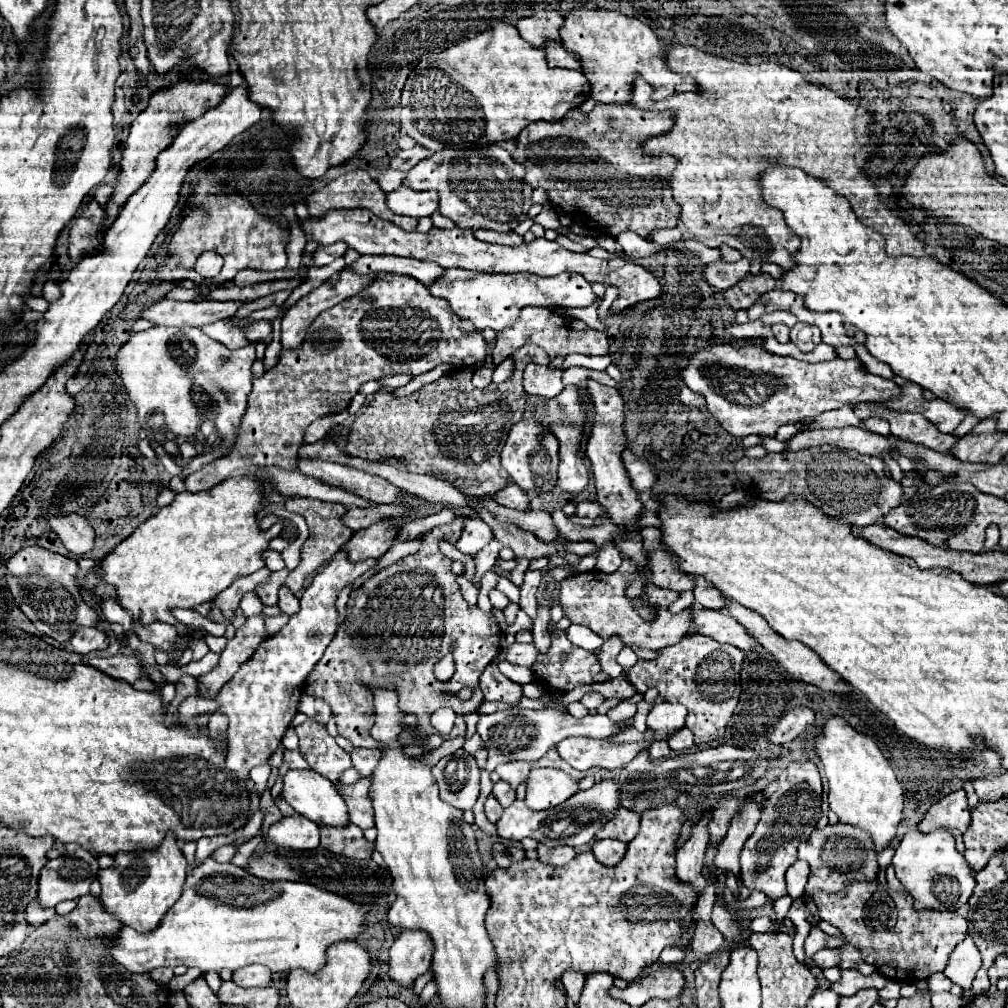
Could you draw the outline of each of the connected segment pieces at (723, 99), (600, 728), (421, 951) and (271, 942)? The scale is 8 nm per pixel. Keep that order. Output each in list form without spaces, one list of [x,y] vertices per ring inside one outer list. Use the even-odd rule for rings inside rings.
[[[669,43],[665,49],[665,63],[669,63],[671,71],[677,71],[679,75],[691,75],[695,83],[701,87],[701,91],[693,93],[681,93],[673,95],[663,101],[653,101],[653,87],[645,83],[645,79],[637,79],[633,83],[633,95],[629,105],[641,107],[641,109],[653,109],[653,111],[673,111],[673,129],[665,135],[655,135],[645,139],[641,145],[641,151],[647,155],[655,155],[657,151],[669,153],[677,159],[677,165],[673,169],[673,175],[669,179],[669,189],[673,193],[673,201],[681,207],[679,213],[679,225],[683,229],[684,239],[695,239],[709,247],[719,247],[721,243],[739,249],[743,257],[747,259],[761,259],[763,257],[771,263],[777,263],[781,269],[793,267],[791,253],[797,251],[799,241],[795,235],[787,229],[781,211],[775,211],[773,207],[767,207],[761,199],[761,191],[757,185],[757,175],[763,169],[763,159],[773,159],[781,165],[799,167],[811,176],[828,181],[837,181],[839,193],[848,197],[863,195],[864,207],[857,217],[861,223],[865,223],[871,229],[877,229],[887,239],[887,253],[891,257],[897,255],[925,255],[921,241],[915,239],[915,235],[909,231],[909,227],[889,211],[889,207],[880,201],[875,184],[869,181],[865,171],[865,159],[871,155],[873,145],[881,141],[869,139],[869,123],[873,121],[873,115],[865,111],[863,107],[855,107],[849,101],[837,97],[833,91],[813,85],[801,77],[799,71],[793,71],[779,63],[761,63],[761,65],[741,65],[735,61],[729,61],[725,57],[707,55],[695,45],[683,45],[683,43]],[[747,225],[747,231],[735,231],[739,227]]]
[[[561,705],[553,707],[543,707],[543,709],[505,709],[505,711],[495,711],[491,715],[481,715],[477,723],[477,733],[483,737],[489,757],[487,757],[487,771],[491,773],[497,765],[501,763],[515,763],[515,761],[525,761],[525,763],[537,763],[549,749],[553,749],[561,739],[571,737],[571,735],[583,735],[583,737],[611,737],[621,731],[625,723],[633,723],[633,719],[613,723],[607,715],[587,715],[583,719],[575,719],[565,711]]]
[[[403,931],[389,949],[389,979],[409,989],[431,967],[433,943],[425,931]]]
[[[209,857],[201,865],[193,867],[193,871],[189,871],[183,885],[183,895],[153,931],[139,933],[131,927],[121,927],[115,937],[91,937],[87,939],[87,943],[105,947],[109,955],[131,973],[149,973],[161,967],[175,969],[177,965],[197,967],[203,973],[221,969],[237,971],[255,963],[265,965],[267,969],[277,973],[297,967],[315,973],[321,965],[325,965],[325,949],[329,945],[341,939],[355,939],[361,931],[363,913],[351,899],[341,899],[341,895],[333,895],[307,883],[255,879],[255,875],[249,875],[249,871],[243,867],[237,867],[233,863],[217,863]]]

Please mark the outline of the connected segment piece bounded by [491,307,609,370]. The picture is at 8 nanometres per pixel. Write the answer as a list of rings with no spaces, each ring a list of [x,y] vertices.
[[[523,307],[519,313],[519,319],[513,327],[507,327],[503,331],[497,333],[497,345],[491,353],[493,358],[492,370],[495,369],[507,355],[513,355],[519,347],[523,347],[525,343],[535,343],[539,347],[543,347],[549,355],[549,369],[561,369],[563,359],[569,353],[583,353],[583,355],[605,355],[609,353],[609,339],[605,333],[595,331],[591,327],[587,327],[583,321],[573,321],[569,317],[561,317],[553,311],[549,311],[547,307]]]

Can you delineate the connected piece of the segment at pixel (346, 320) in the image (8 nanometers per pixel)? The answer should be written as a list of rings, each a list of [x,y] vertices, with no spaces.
[[[379,273],[377,279],[373,279],[371,285],[353,295],[353,299],[345,299],[337,307],[331,307],[317,315],[307,331],[303,345],[295,351],[283,351],[279,363],[261,379],[253,381],[253,391],[249,393],[249,403],[229,455],[223,455],[221,459],[207,463],[201,471],[189,475],[185,481],[187,491],[199,493],[211,489],[237,471],[245,471],[245,467],[249,467],[251,463],[297,469],[297,449],[303,445],[307,427],[327,413],[339,413],[347,409],[349,401],[365,381],[373,381],[377,377],[393,373],[421,375],[443,363],[473,365],[481,361],[485,361],[483,335],[479,331],[473,331],[473,335],[461,335],[461,317],[453,313],[445,299],[429,295],[429,289],[409,275]]]

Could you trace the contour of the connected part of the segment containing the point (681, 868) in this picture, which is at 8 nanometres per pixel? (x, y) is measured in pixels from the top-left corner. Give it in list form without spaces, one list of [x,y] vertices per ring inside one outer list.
[[[705,809],[699,821],[693,825],[691,837],[681,845],[681,849],[677,849],[677,867],[675,867],[677,879],[691,883],[695,891],[703,891],[707,885],[701,875],[701,869],[709,843],[709,835],[707,835],[709,821],[711,821],[711,809]]]

